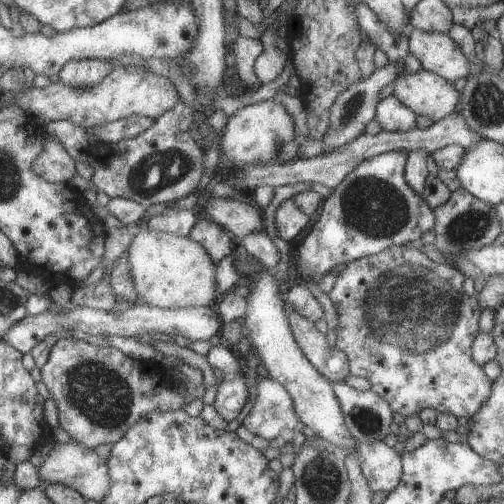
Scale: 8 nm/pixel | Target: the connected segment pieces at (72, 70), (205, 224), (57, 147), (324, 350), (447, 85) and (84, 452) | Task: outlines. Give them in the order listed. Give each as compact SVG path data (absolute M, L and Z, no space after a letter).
M107 59L71 60L63 66L58 76L64 84L69 86L93 88L112 68Z
M205 218L197 220L188 234L190 240L197 242L205 250L205 254L211 258L213 264L221 262L221 258L225 258L232 252L233 245L230 237L229 232L225 232L221 226Z
M49 135L49 140L45 143L45 152L37 158L33 168L41 178L51 183L72 183L77 174L75 159L55 135Z
M285 303L285 318L289 322L289 330L293 340L311 366L329 382L343 382L349 373L349 364L345 354L329 345L325 334L321 334L315 324L303 318L293 310L293 306Z
M422 69L415 73L397 74L392 95L415 115L438 122L458 110L459 96L454 84L433 72Z
M72 441L68 444L56 442L55 448L43 458L40 471L40 480L44 486L50 484L65 484L80 492L86 500L95 500L101 503L103 496L107 494L109 476L107 466L94 450L85 447L85 444Z

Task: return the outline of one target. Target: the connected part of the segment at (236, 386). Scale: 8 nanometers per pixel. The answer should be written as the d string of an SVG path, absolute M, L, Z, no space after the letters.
M222 345L210 348L205 354L207 364L221 373L221 382L217 384L217 394L212 406L227 423L235 419L243 408L248 394L244 383L245 366L239 355L234 355Z

